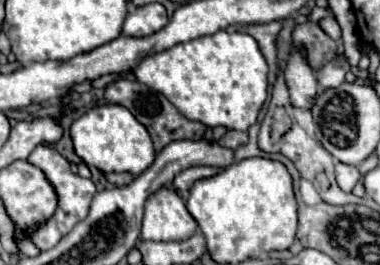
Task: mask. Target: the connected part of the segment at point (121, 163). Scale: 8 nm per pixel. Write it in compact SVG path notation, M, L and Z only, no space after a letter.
M103 104L91 108L73 122L71 138L77 156L87 166L95 166L101 172L131 172L133 176L139 176L155 160L155 150L147 128L137 122L137 118L125 106Z

